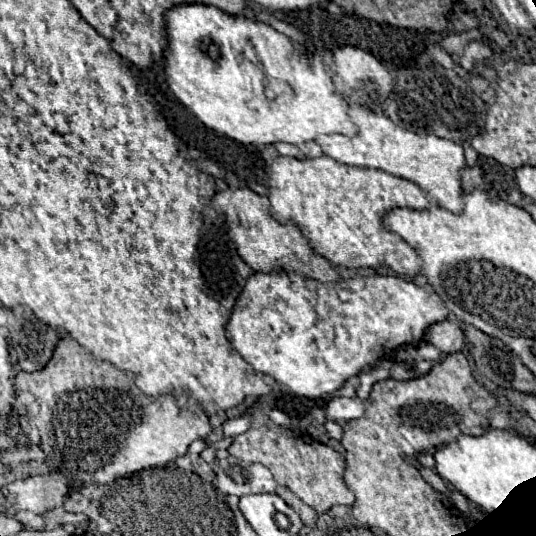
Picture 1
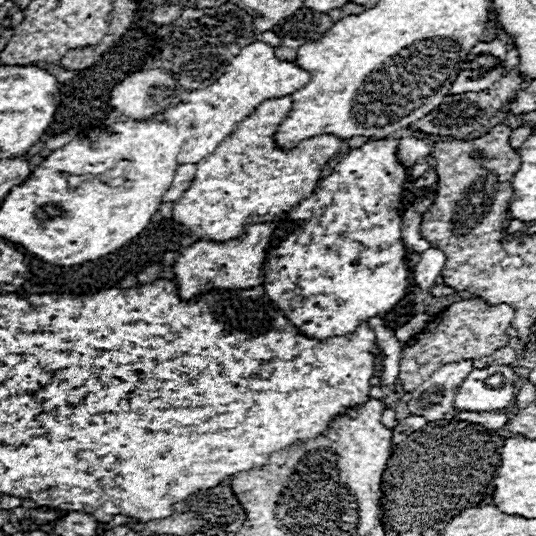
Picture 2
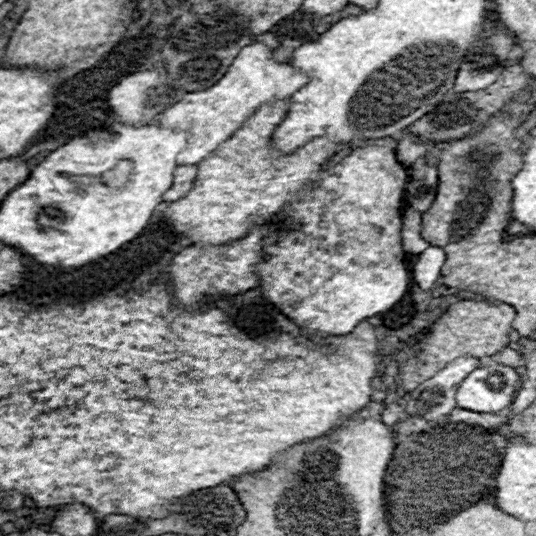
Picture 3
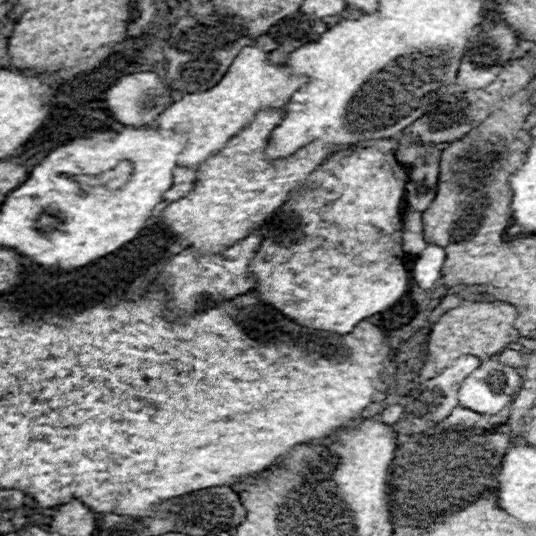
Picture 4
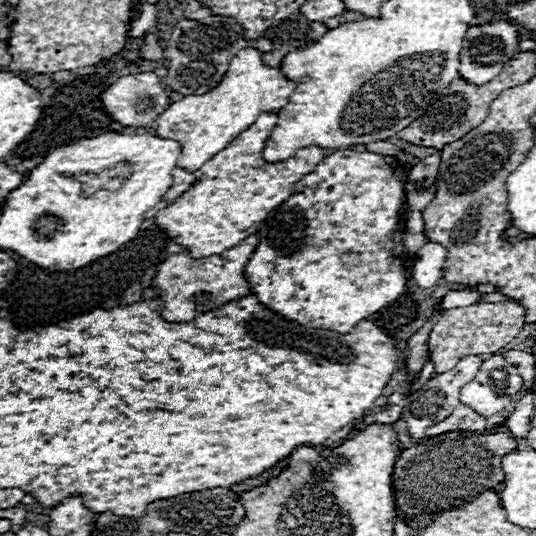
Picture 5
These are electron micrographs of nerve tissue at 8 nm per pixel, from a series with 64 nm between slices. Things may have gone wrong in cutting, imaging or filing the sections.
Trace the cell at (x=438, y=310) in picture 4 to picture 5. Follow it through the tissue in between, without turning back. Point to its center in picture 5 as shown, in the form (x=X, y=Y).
(x=470, y=296)

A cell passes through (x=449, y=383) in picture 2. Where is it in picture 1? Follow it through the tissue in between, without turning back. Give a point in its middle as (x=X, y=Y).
(x=233, y=475)

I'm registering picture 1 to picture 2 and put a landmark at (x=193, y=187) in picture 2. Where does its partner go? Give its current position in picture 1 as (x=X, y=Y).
(x=301, y=163)

